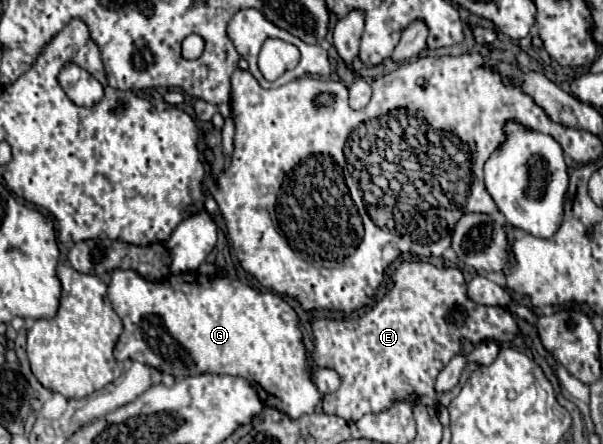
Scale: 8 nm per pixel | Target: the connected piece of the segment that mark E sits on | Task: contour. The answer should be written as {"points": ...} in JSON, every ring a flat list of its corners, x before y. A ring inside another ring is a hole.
{"points":[[417,261,417,263,401,263,401,267,393,273,391,291,381,301,377,301,375,307,367,309,363,317,329,319,329,321,315,319,313,333,315,333,315,349,313,349,315,363,319,367,333,369,341,379,341,385,335,393,323,395,323,411,329,415,343,417,345,421,357,421,367,413,379,413,389,409,393,401,411,401,411,397,415,397,415,403,423,403,431,407,449,405,455,391,437,393,435,379,443,371,443,367,451,361,451,357,461,353,463,343,473,343,483,339,509,343,517,337,519,325,507,309,485,307,467,299,467,285,457,267,437,269,431,263],[457,305,463,305,465,311,469,313,467,321,463,325,445,323,445,315]]}

